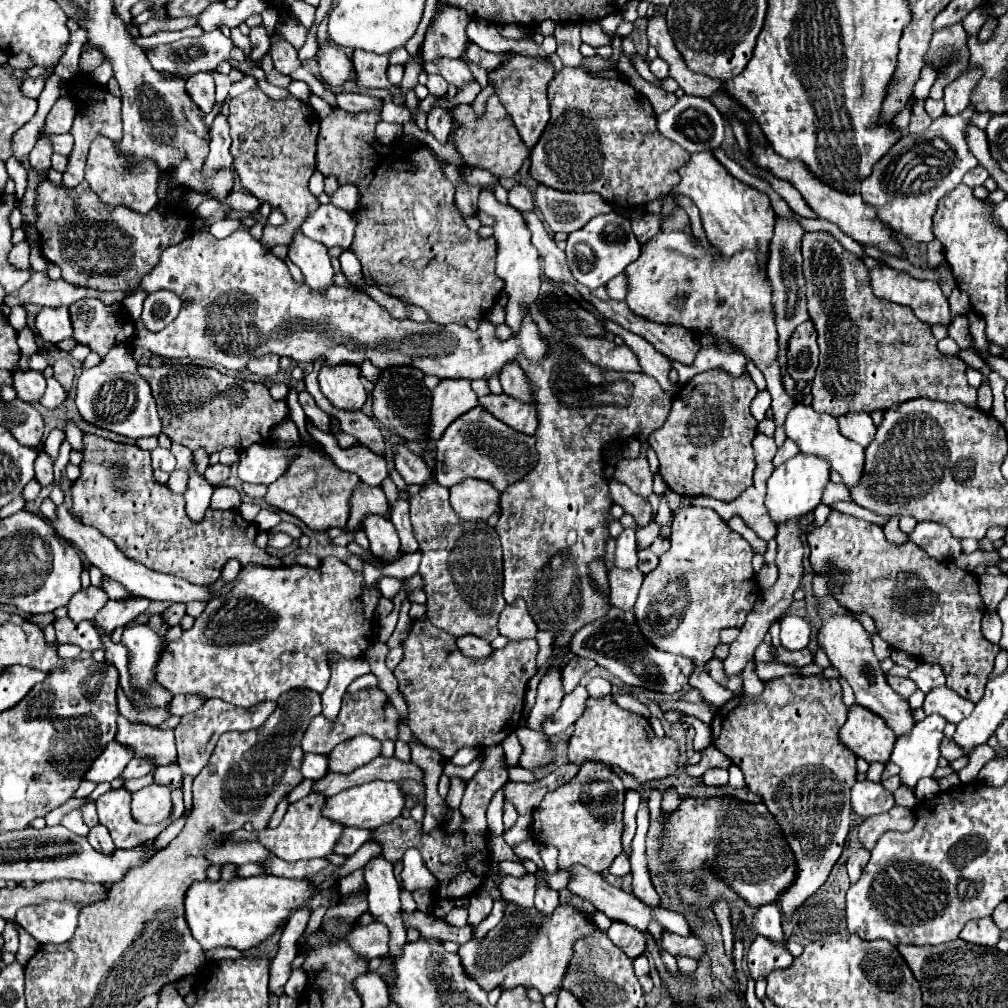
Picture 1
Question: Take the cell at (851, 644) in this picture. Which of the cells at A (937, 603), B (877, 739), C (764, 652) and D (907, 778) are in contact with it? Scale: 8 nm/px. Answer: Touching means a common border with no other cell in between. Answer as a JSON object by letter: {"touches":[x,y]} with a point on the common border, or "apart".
{"A":{"touches":[837,599]},"B":{"touches":[879,716]},"C":"apart","D":{"touches":[908,732]}}

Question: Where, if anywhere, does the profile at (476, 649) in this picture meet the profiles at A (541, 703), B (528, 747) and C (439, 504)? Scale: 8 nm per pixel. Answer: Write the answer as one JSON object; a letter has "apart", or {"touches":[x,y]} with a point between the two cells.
{"A":"apart","B":"apart","C":{"touches":[474,635]}}

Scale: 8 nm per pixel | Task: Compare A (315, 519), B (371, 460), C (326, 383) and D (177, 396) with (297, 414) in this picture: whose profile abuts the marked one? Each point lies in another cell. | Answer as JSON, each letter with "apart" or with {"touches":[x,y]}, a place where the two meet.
{"A":{"touches":[307,445]},"B":{"touches":[309,434]},"C":"apart","D":{"touches":[288,408]}}

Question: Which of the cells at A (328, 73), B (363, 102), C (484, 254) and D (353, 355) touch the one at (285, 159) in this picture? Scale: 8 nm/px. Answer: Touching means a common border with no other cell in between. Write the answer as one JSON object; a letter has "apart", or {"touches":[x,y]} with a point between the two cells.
{"A":"apart","B":"apart","C":{"touches":[315,143]},"D":{"touches":[263,245]}}

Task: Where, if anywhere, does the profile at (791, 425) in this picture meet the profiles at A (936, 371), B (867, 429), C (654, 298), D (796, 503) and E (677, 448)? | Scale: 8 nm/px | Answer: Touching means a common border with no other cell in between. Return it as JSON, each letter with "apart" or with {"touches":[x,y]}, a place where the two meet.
{"A":{"touches":[823,413]},"B":{"touches":[847,437]},"C":{"touches":[786,414]},"D":{"touches":[818,457]},"E":"apart"}

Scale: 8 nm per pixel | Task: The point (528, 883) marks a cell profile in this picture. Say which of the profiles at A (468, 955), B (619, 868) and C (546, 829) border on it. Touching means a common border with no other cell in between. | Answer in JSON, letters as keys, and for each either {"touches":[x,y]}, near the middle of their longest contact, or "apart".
{"A":{"touches":[518,904]},"B":"apart","C":"apart"}

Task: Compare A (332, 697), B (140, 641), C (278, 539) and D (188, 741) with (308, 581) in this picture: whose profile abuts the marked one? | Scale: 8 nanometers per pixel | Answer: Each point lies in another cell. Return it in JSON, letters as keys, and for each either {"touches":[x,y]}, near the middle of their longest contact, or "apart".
{"A":{"touches":[329,675]},"B":{"touches":[156,676]},"C":"apart","D":{"touches":[239,706]}}

